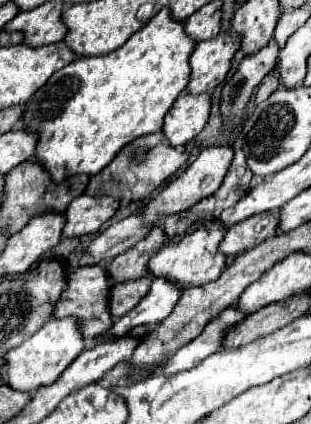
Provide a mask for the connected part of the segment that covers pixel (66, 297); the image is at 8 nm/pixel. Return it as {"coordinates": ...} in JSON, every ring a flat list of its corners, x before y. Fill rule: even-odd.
{"coordinates":[[103,266,77,268,67,276,67,290,61,294,59,302,55,304,53,316,59,320,67,318,67,316,75,316,79,320,79,328,81,328,83,338,91,340,91,338,103,334,113,322,109,308,107,308,107,294,109,294,109,276,105,274]]}

